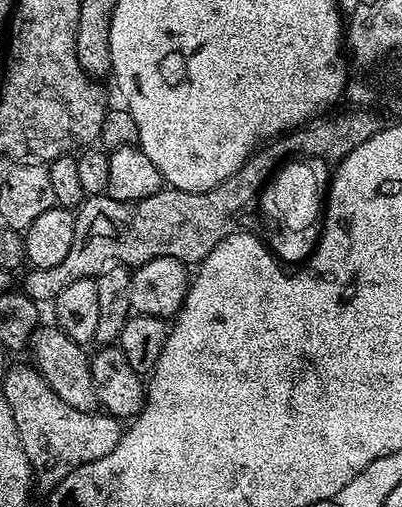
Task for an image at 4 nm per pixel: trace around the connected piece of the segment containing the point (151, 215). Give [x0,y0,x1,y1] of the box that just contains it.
[22,110,381,305]

